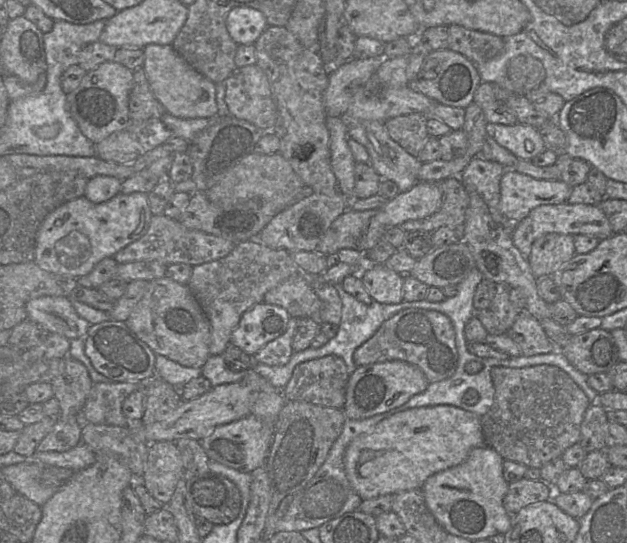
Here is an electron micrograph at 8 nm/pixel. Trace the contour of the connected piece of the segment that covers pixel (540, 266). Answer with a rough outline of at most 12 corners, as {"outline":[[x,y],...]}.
{"outline":[[574,235],[534,241],[527,261],[537,279],[551,277],[575,254]]}

